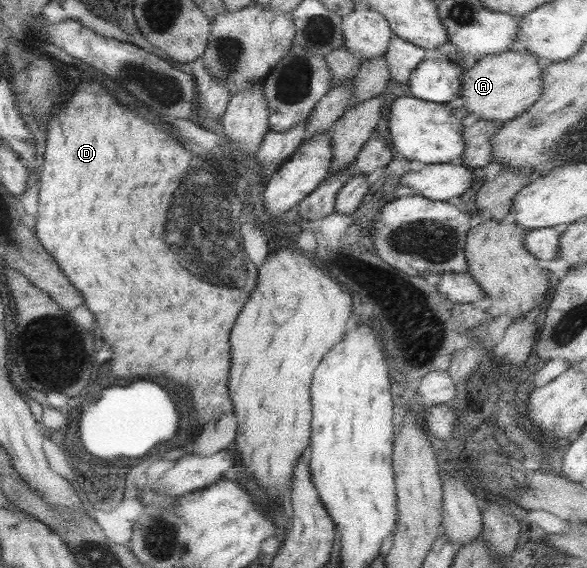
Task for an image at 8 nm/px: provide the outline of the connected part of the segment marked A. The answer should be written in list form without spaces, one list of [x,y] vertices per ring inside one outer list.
[[[518,48],[482,56],[460,77],[460,96],[464,97],[461,113],[475,114],[478,120],[499,123],[518,117],[540,97],[542,70],[530,52]]]

